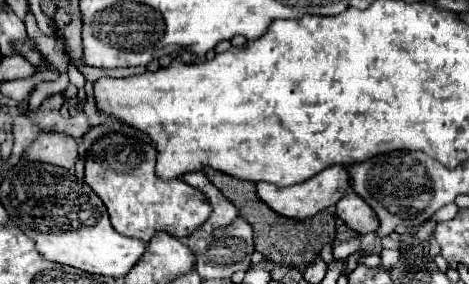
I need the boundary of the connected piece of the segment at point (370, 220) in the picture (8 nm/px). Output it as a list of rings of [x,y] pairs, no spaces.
[[[349,191],[339,203],[337,203],[337,217],[347,223],[357,233],[371,233],[377,231],[379,221],[375,211],[353,191]]]

